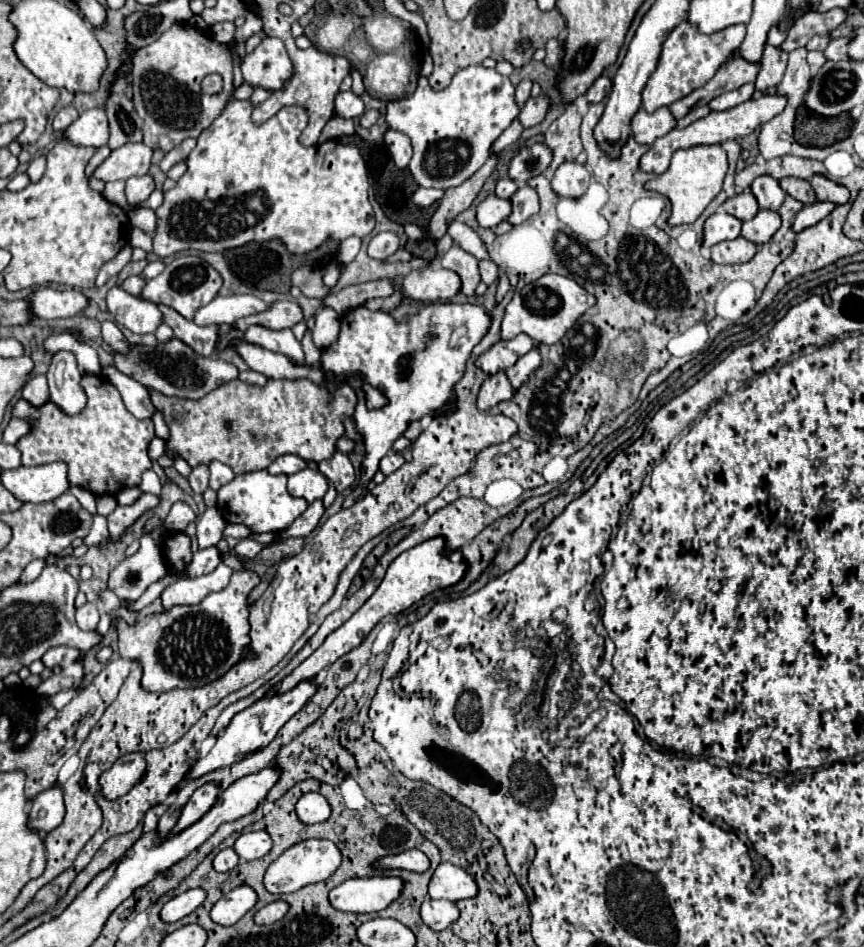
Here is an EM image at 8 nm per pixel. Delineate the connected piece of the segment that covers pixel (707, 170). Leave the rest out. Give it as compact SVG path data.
M712 144L712 146L692 146L692 148L682 148L676 150L670 162L670 168L654 176L652 180L646 182L646 190L654 190L662 196L666 196L672 204L672 212L668 218L668 226L680 226L680 224L692 224L700 218L704 208L718 196L722 190L722 182L728 170L728 160L726 152L722 146Z

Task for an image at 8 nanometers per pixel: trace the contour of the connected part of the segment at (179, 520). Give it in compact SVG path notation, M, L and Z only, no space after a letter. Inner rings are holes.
M176 502L170 510L170 514L166 516L164 520L164 526L166 530L170 532L182 532L190 522L194 522L196 516L192 512L192 508L186 504L186 502Z

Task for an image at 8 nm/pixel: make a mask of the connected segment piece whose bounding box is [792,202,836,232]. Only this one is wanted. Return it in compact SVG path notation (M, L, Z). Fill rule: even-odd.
M814 202L814 204L804 206L796 214L796 220L794 220L794 226L792 226L794 232L800 232L800 230L804 230L808 226L814 226L822 218L826 218L834 208L836 208L836 204L832 204L832 202Z

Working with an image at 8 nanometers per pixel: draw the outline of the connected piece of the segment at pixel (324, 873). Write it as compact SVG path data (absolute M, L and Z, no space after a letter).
M302 840L302 842L294 844L292 848L288 848L286 852L282 852L268 866L266 876L264 876L264 886L272 894L296 892L308 884L328 880L340 868L340 862L342 862L342 854L334 842L330 842L330 840Z

